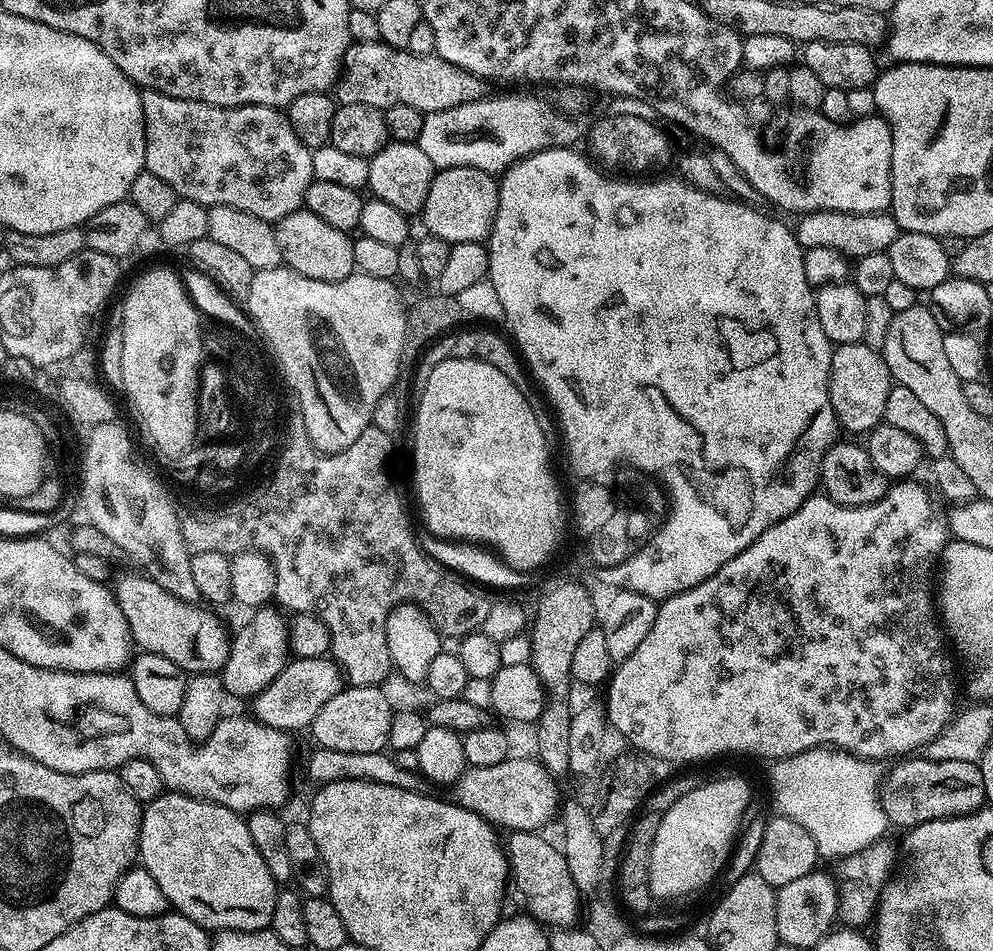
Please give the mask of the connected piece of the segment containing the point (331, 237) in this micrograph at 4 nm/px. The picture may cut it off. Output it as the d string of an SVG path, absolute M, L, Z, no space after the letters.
M302 207L294 214L286 214L286 218L275 221L274 227L281 261L298 274L306 274L306 278L314 278L318 282L338 282L356 271L353 237L330 226L330 222L322 222L322 218L307 208Z

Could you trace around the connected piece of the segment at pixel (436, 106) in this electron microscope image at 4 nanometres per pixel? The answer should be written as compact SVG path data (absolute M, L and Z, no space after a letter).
M375 40L365 44L349 44L334 85L334 99L337 105L374 106L381 110L390 106L414 106L414 110L427 114L438 110L450 110L454 106L481 99L480 87L480 77L446 62L440 56L416 56L407 48L391 48L389 44Z

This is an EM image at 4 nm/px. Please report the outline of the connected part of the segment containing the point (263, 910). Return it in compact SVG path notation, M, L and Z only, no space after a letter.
M165 791L143 805L138 860L150 878L158 882L169 905L206 930L229 928L235 932L259 934L272 923L278 885L270 870L266 870L266 862L262 862L258 846L254 846L254 838L250 838L248 821L241 813L209 800L186 796L182 792Z

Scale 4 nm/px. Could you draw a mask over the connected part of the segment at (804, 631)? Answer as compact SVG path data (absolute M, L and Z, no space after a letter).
M905 478L899 482L893 483L889 487L888 493L876 504L867 504L866 506L842 506L838 502L834 502L829 496L823 494L813 494L808 497L806 502L802 502L802 506L798 506L798 510L794 510L794 514L790 514L786 518L782 518L782 522L778 522L774 526L770 526L770 530L766 530L762 534L758 534L758 538L754 538L754 542L750 542L750 546L746 546L746 550L742 550L742 554L738 554L734 558L730 558L730 562L723 564L710 578L706 578L706 582L702 582L698 586L694 586L690 590L680 592L677 596L663 601L657 607L656 617L654 618L654 626L650 626L650 634L646 634L646 638L642 638L638 650L634 650L634 654L630 654L630 658L619 661L615 665L614 671L607 681L608 688L608 706L606 705L607 723L617 728L626 739L629 740L633 749L641 752L649 752L658 758L666 758L672 761L673 765L688 764L691 760L708 760L711 756L720 756L723 752L749 752L752 756L776 756L772 758L783 758L786 756L797 756L803 752L812 749L835 749L847 753L850 756L857 756L862 760L870 760L879 762L879 760L891 761L893 758L908 758L919 750L927 749L933 740L939 739L944 731L954 720L952 707L956 704L956 680L952 677L952 660L948 657L949 649L946 647L946 636L942 631L941 621L938 619L938 608L934 603L934 573L937 571L938 565L941 563L944 555L944 547L948 545L950 539L950 524L942 513L936 509L936 504L932 501L933 493L923 488L917 481L912 478Z

